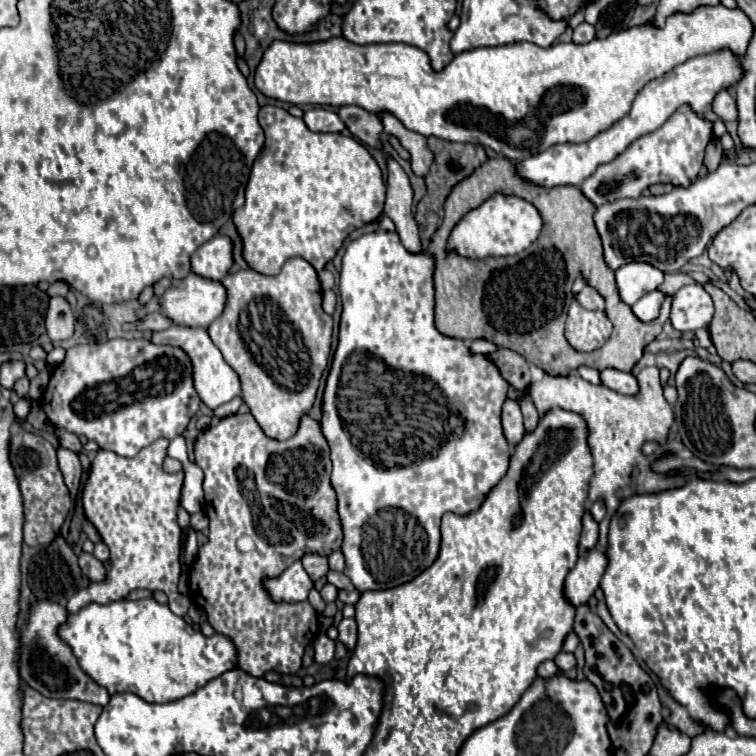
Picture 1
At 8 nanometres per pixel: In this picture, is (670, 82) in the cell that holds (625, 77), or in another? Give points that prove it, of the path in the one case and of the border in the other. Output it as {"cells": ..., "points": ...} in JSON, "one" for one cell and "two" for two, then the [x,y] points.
{"cells":"two","points":[[623,117],[630,111],[636,94],[648,82],[663,76],[666,72],[671,72],[676,66],[696,56],[700,56]]}

